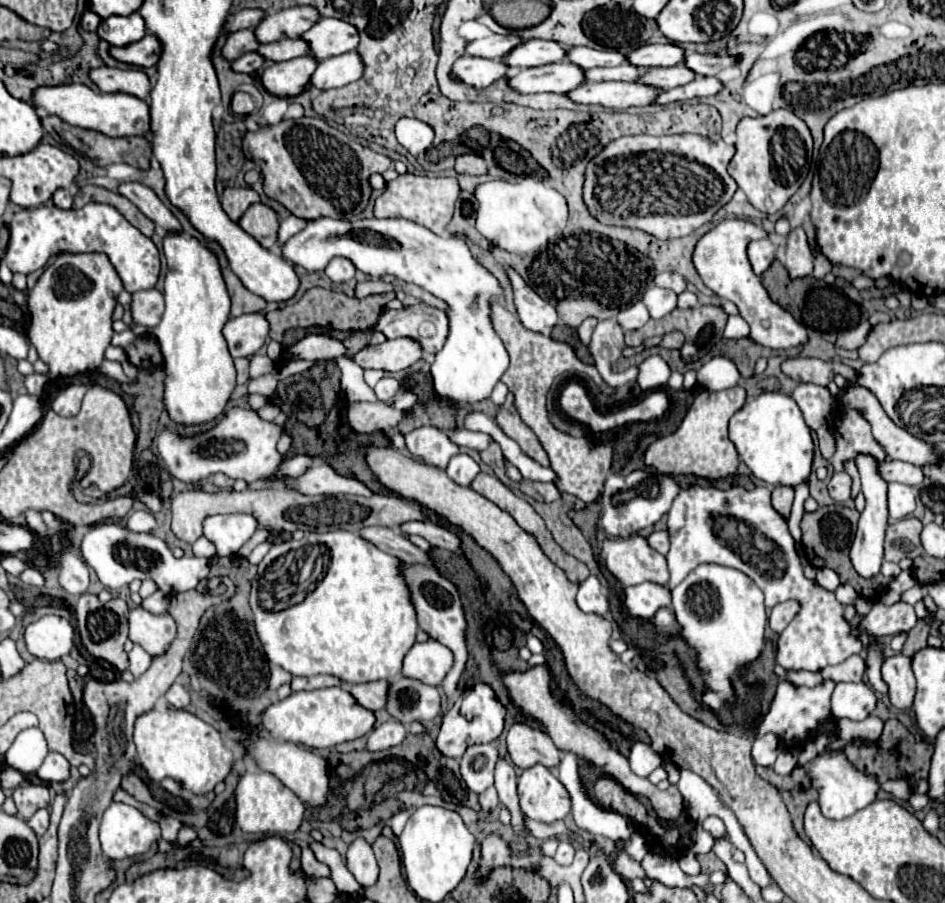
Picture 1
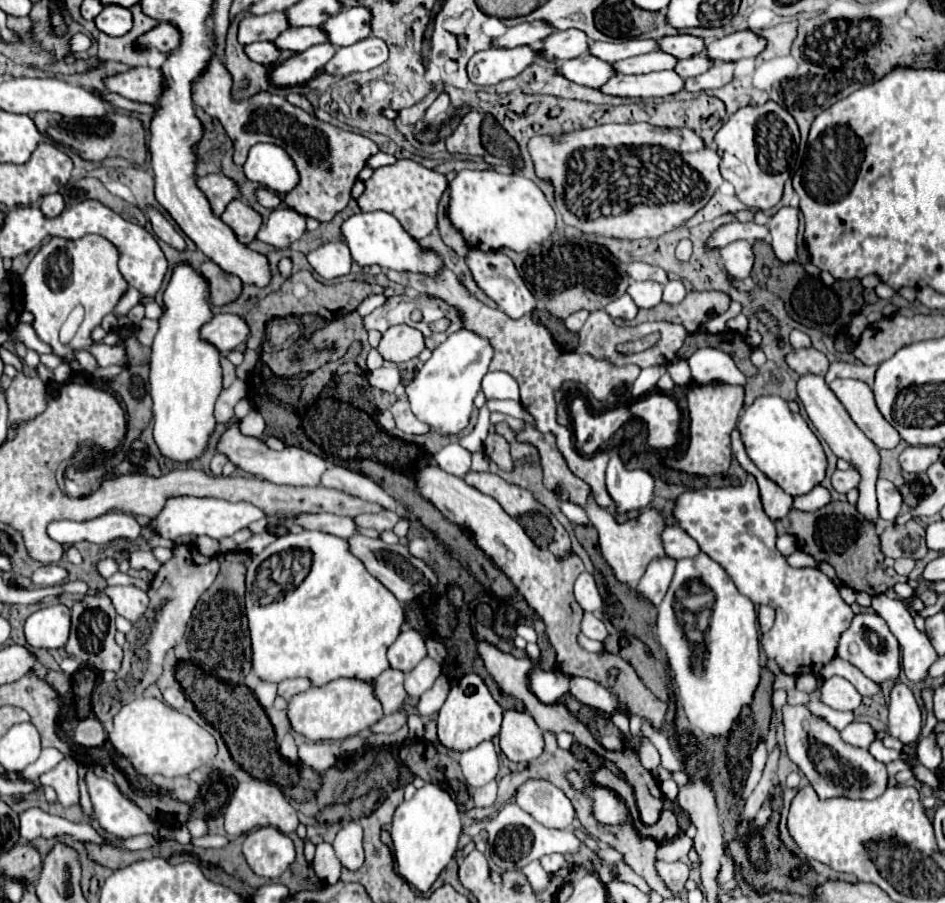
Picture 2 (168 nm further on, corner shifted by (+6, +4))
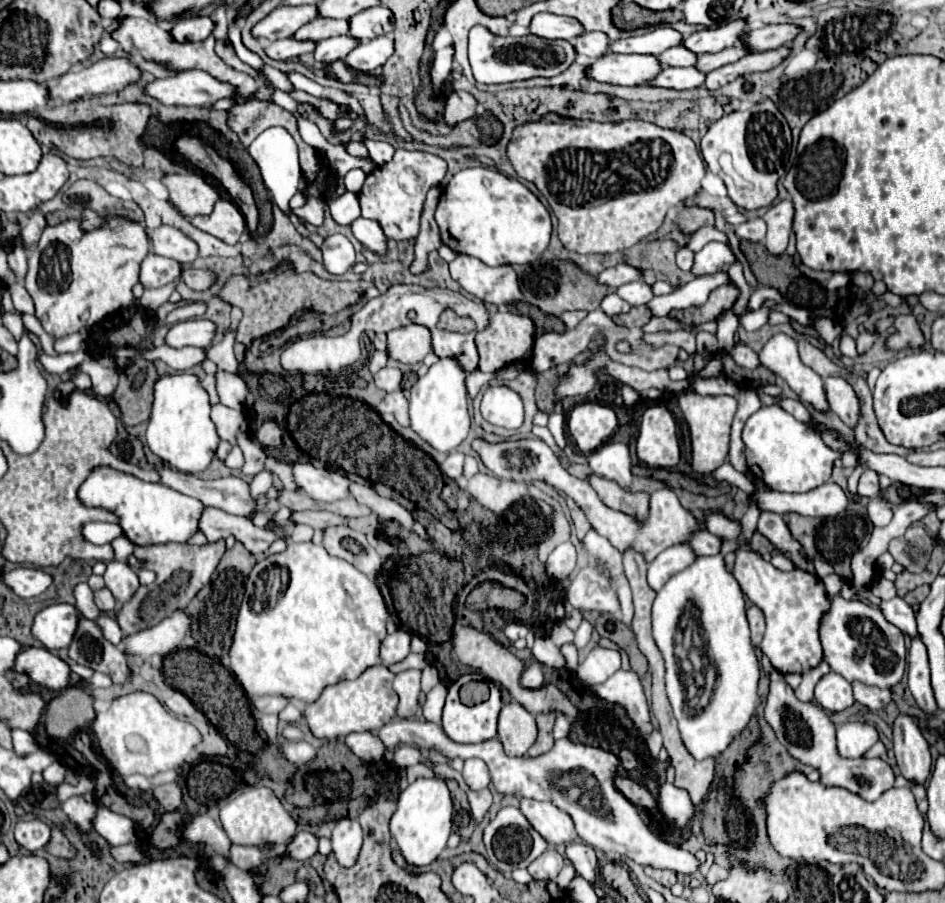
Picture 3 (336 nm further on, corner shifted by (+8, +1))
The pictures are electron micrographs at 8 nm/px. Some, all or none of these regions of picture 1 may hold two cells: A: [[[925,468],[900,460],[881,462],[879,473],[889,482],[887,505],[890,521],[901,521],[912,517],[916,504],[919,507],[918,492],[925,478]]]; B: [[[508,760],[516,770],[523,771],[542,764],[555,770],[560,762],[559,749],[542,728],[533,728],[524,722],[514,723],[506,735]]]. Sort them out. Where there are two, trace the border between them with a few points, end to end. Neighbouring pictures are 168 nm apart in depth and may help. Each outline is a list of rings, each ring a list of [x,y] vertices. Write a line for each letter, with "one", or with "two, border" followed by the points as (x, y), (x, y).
A: two, border (889, 482), (897, 481), (918, 487)
B: one

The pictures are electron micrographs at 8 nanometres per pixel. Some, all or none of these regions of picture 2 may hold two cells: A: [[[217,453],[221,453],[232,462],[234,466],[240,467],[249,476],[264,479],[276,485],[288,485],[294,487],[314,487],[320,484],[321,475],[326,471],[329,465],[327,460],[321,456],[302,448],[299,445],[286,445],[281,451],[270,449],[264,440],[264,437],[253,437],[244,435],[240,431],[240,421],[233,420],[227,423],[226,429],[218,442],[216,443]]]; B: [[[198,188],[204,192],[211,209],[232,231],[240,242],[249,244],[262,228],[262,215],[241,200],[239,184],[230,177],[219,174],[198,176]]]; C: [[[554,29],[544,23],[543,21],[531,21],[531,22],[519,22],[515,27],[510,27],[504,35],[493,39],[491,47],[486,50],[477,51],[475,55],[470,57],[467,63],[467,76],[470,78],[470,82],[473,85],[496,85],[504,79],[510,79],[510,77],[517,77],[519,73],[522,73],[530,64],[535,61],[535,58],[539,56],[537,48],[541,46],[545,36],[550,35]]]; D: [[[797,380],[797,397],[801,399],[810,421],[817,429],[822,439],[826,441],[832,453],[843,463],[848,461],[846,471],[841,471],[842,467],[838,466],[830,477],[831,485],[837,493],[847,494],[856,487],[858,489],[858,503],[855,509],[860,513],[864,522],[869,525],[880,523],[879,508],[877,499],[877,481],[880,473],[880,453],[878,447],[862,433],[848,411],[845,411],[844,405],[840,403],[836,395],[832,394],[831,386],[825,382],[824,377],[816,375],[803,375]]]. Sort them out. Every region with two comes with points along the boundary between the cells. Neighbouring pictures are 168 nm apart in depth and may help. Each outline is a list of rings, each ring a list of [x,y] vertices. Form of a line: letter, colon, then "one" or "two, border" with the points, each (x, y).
A: one
B: two, border (240, 198), (234, 198), (219, 216)
C: two, border (492, 43), (504, 48), (527, 45), (535, 49)
D: two, border (847, 467), (852, 467), (859, 475), (857, 487)

